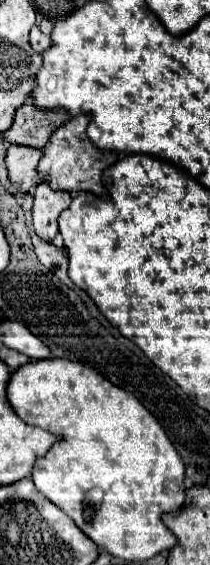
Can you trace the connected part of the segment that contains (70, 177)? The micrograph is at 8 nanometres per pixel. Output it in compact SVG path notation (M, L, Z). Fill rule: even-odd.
M80 114L74 116L70 120L66 120L48 140L48 144L42 148L42 158L38 162L38 172L46 174L46 182L52 190L64 190L70 194L76 192L90 192L98 198L108 198L108 192L104 192L102 186L102 172L112 166L118 160L116 152L108 152L108 150L98 150L86 136L86 126L90 122L88 114Z

